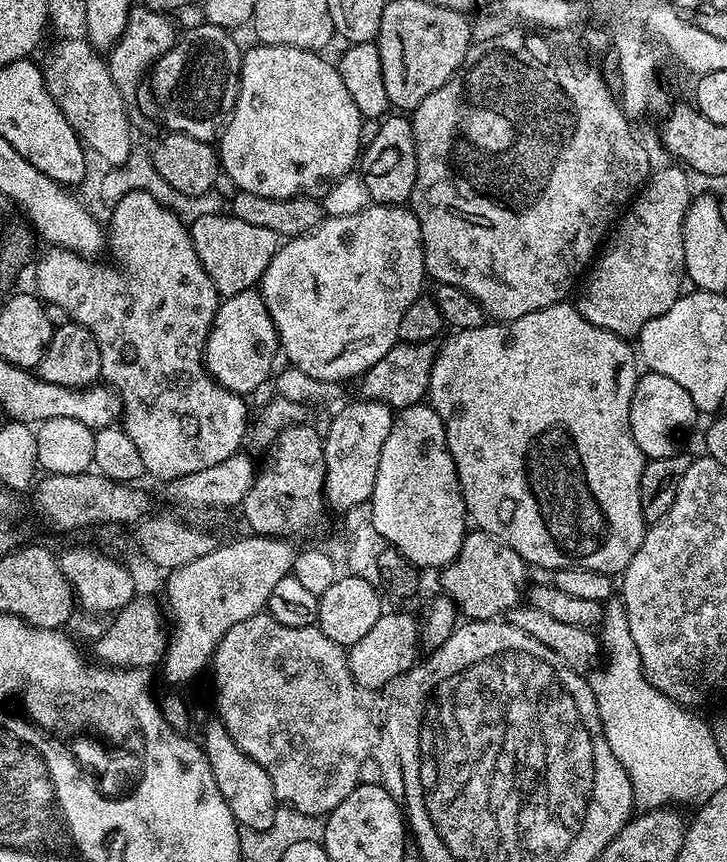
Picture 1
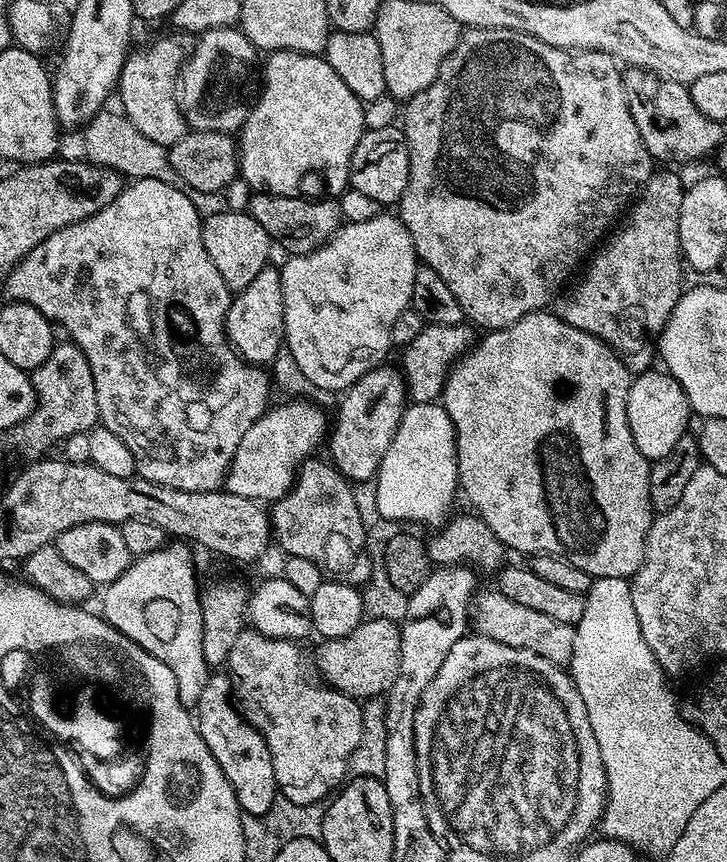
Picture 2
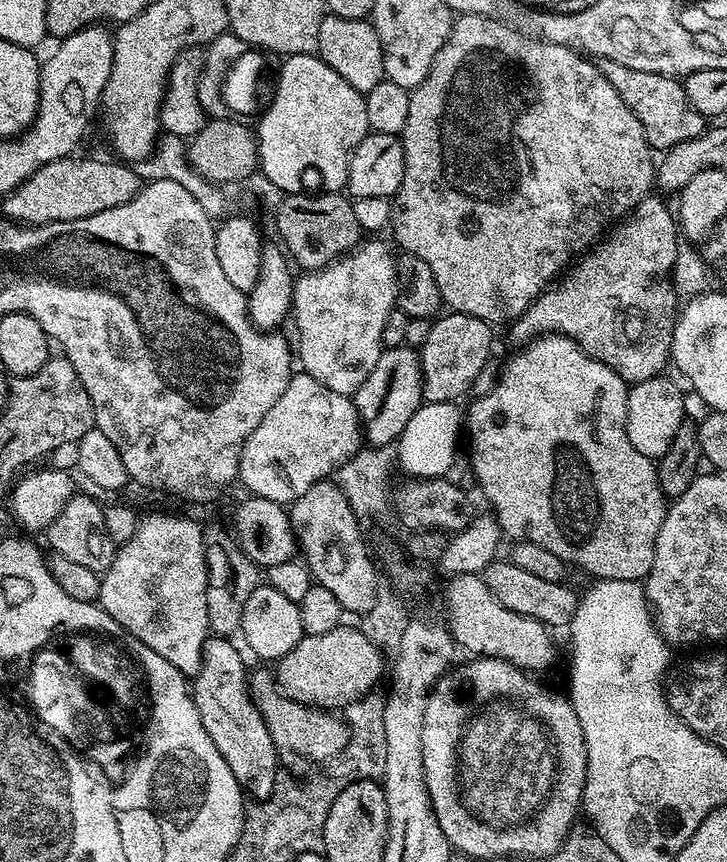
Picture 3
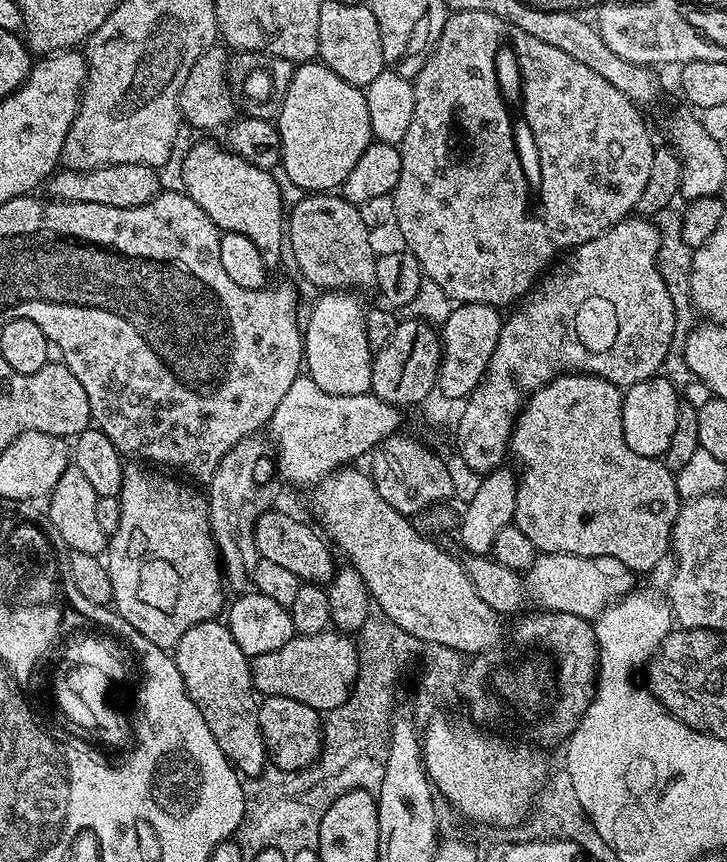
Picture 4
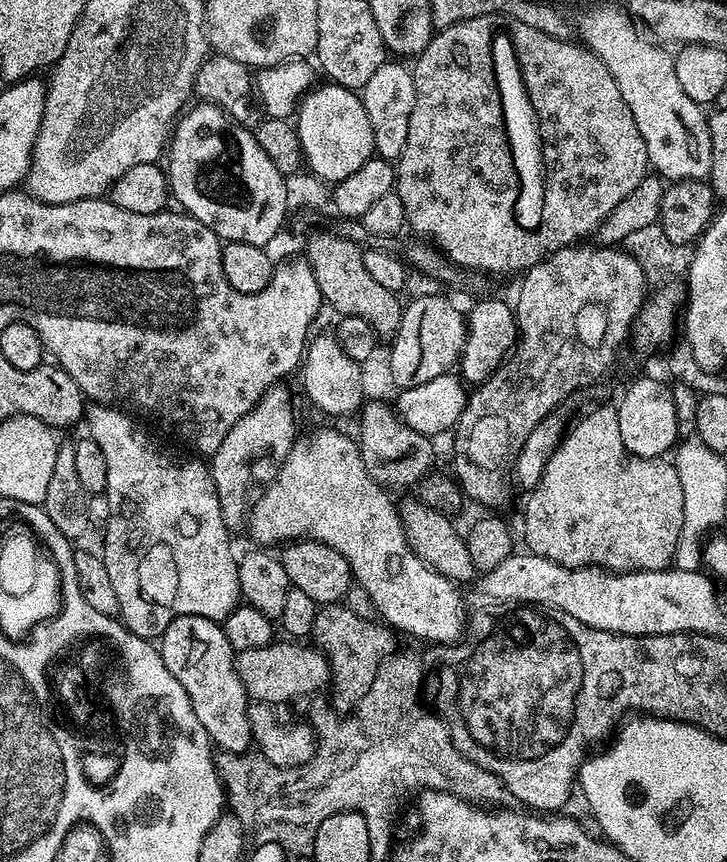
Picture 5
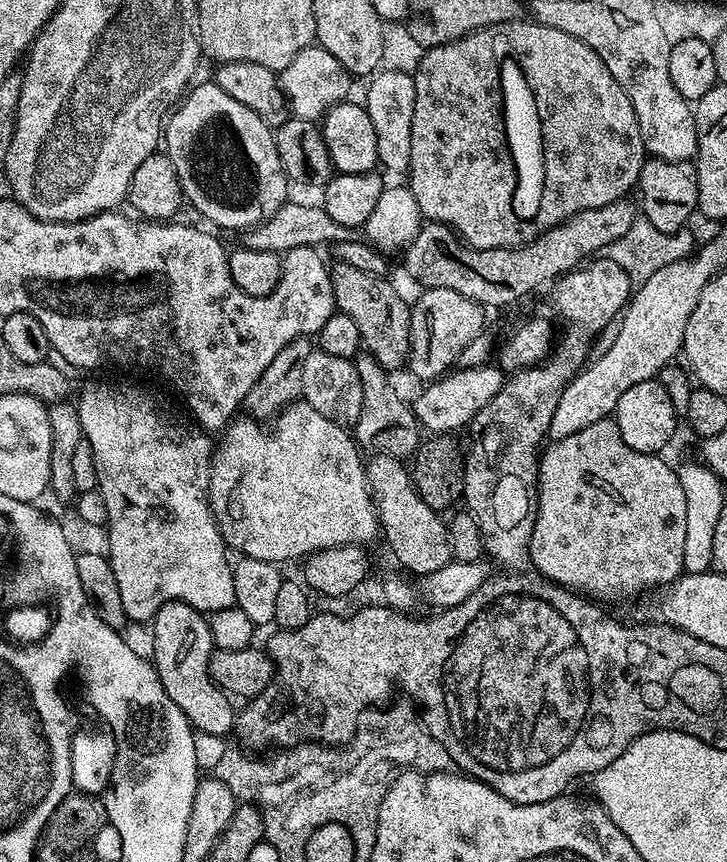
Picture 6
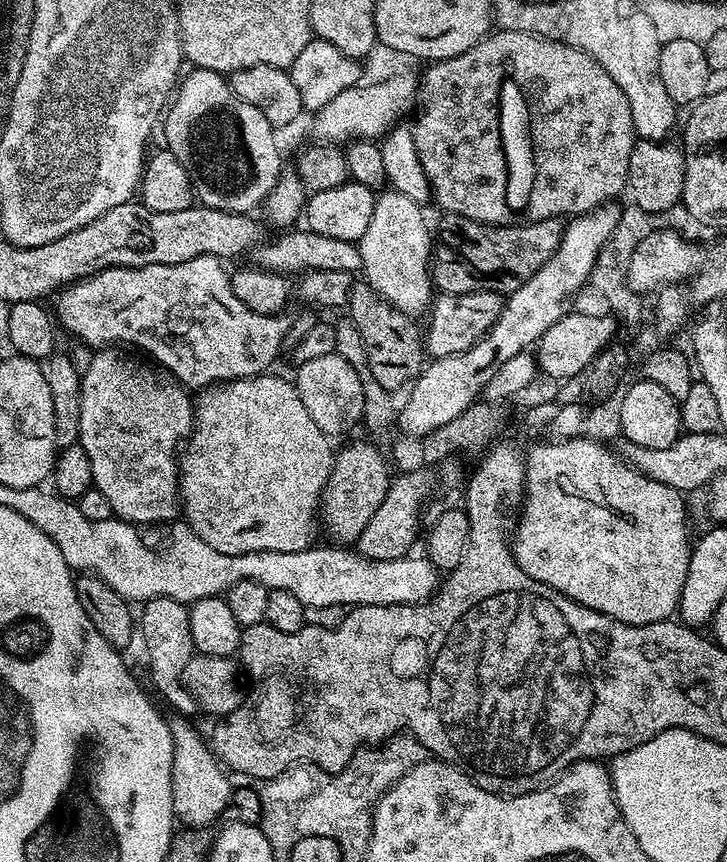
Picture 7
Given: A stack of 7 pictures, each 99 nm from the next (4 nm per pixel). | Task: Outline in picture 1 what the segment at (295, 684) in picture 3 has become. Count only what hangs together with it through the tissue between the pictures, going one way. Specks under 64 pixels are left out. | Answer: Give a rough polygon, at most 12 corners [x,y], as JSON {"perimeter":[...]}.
{"perimeter":[[381,611],[348,649],[362,690],[387,689],[421,653],[420,622]]}

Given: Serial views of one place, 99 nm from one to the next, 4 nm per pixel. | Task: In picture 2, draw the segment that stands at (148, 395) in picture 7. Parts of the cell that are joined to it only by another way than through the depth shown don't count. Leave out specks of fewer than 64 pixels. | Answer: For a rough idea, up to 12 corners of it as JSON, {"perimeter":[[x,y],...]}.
{"perimeter":[[168,542],[103,589],[102,615],[174,670],[194,710],[202,592],[187,543]]}

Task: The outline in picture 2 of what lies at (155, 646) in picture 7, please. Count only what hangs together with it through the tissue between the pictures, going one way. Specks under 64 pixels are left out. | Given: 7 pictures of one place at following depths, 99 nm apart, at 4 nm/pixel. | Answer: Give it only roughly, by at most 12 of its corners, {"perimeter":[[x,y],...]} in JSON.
{"perimeter":[[209,675],[194,719],[241,813],[278,795],[262,736],[240,715],[231,676]]}

